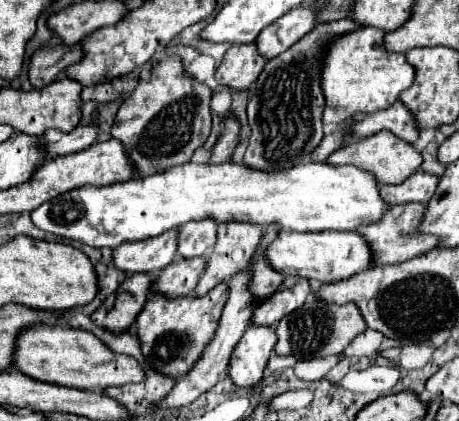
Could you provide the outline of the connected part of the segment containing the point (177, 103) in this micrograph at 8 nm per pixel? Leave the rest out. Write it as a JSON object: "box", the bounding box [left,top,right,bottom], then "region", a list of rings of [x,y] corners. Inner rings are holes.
{"box":[112,55,212,175],"region":[[[168,55],[152,67],[150,79],[140,79],[132,95],[122,101],[112,127],[112,137],[122,141],[138,175],[154,175],[184,165],[210,135],[210,99],[212,89],[188,75],[182,67],[182,57]]]}

